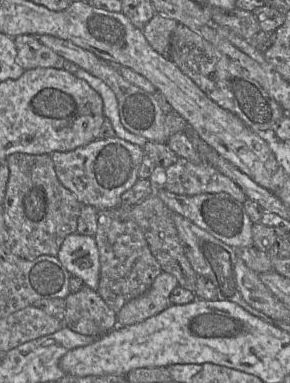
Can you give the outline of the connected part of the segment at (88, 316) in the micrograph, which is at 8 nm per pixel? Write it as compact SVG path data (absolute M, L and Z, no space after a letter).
M85 286L65 298L63 324L77 333L98 337L118 326L117 313L96 290Z

